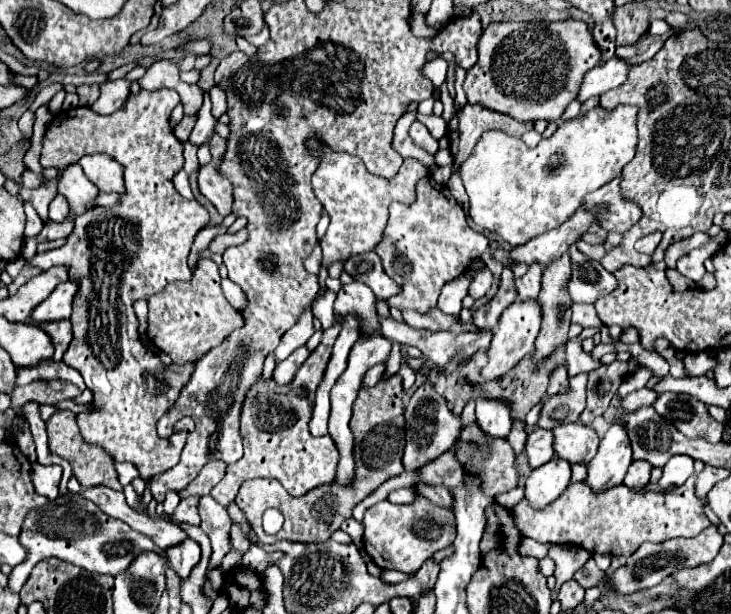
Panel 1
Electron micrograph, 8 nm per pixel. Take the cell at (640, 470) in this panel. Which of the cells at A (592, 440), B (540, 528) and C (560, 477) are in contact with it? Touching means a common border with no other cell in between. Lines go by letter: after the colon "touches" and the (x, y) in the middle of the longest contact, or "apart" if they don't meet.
A: apart
B: touches (632, 489)
C: apart

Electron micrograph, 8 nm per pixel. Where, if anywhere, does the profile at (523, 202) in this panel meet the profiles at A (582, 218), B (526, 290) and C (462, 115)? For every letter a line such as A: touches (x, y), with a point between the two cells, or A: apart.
A: touches (549, 230)
B: apart
C: touches (477, 142)

